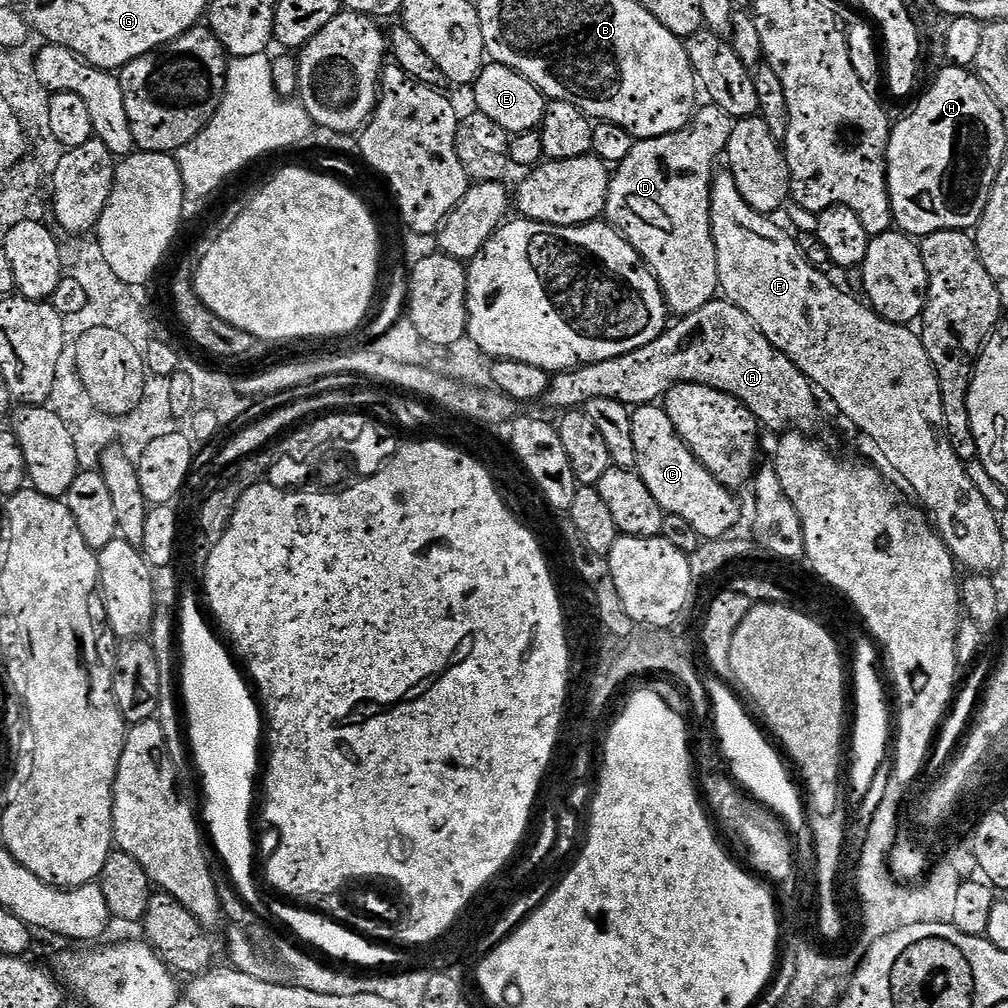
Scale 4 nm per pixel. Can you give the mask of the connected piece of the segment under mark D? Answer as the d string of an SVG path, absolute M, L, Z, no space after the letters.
M711 102L705 105L704 109L701 107L693 115L687 128L658 138L636 140L628 157L618 164L608 182L607 219L640 253L641 261L648 265L648 269L660 283L665 304L676 314L687 314L706 306L717 295L720 286L710 222L712 177L717 167L716 159L725 155L734 120L718 105Z

